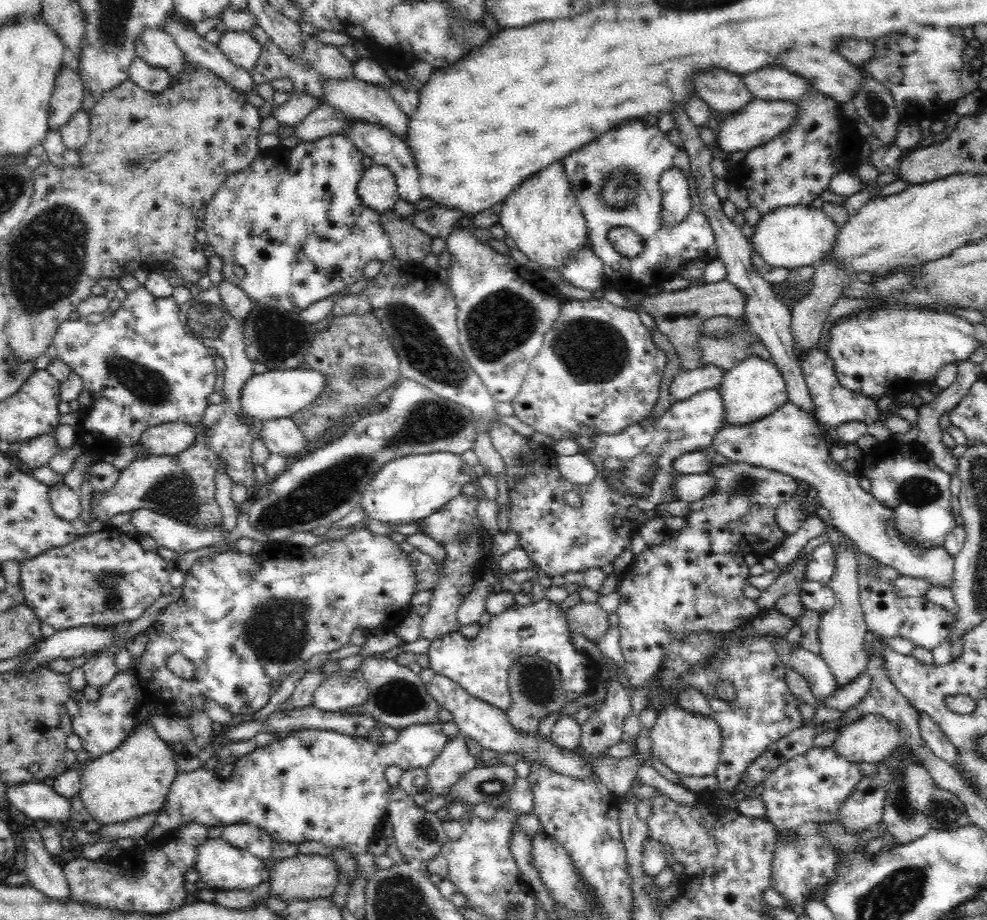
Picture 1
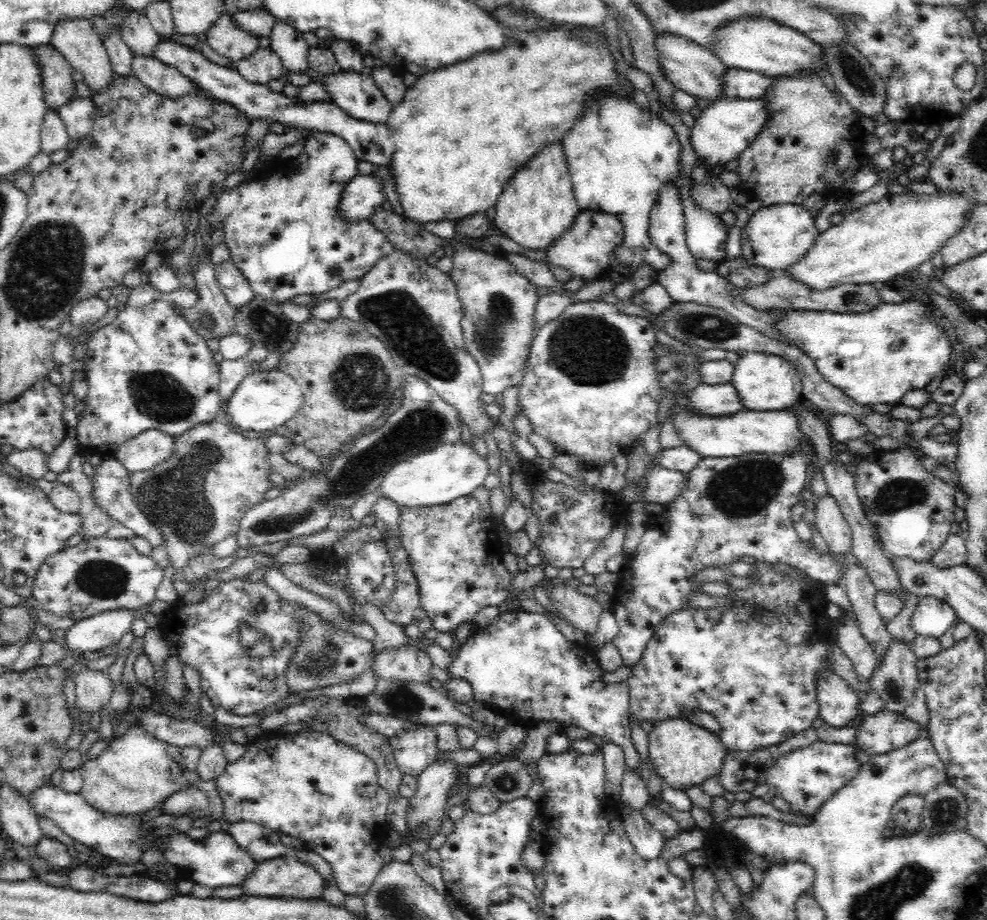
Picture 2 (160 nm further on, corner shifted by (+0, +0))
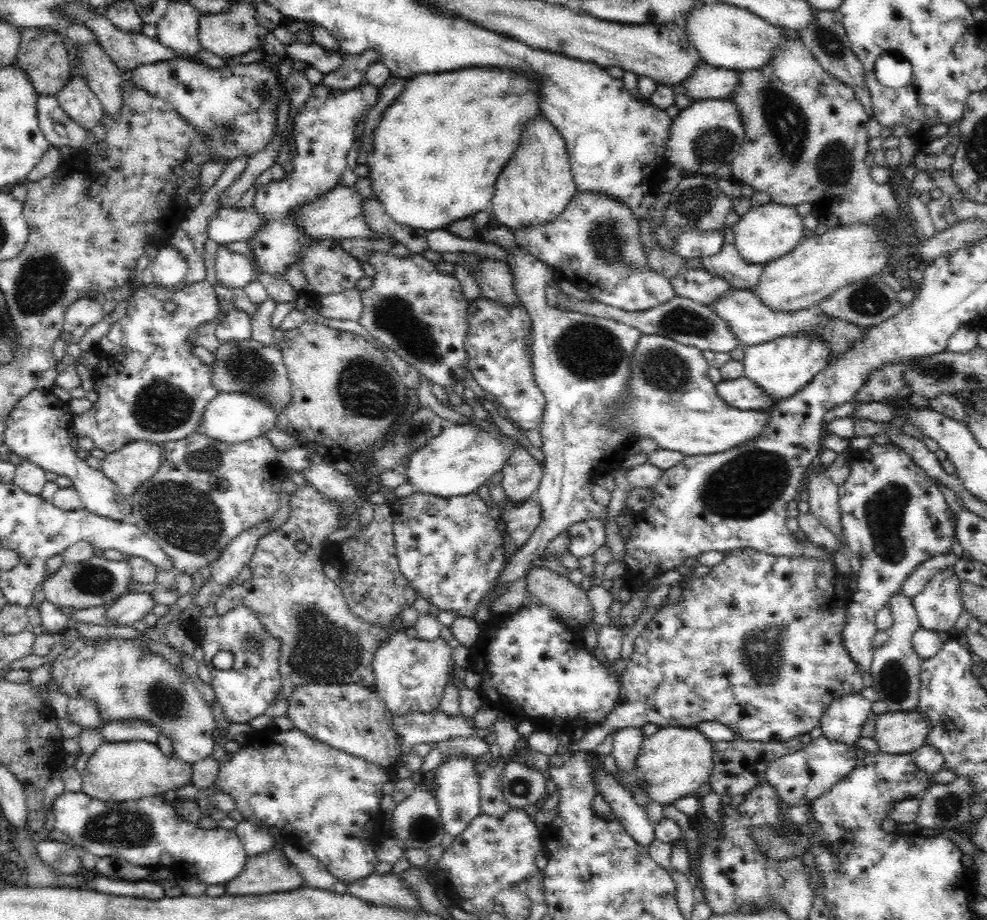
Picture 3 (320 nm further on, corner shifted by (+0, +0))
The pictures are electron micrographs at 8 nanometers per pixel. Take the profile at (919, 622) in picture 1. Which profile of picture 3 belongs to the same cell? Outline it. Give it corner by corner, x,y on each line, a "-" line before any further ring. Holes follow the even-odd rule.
954,567
938,571
911,603
919,616
921,628
944,632
956,624
964,601

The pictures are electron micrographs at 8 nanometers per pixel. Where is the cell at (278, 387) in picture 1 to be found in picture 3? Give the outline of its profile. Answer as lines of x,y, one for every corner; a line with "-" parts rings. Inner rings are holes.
219,392
210,402
208,402
200,420
200,434
206,435
208,439
235,445
246,442
251,438
258,438
261,434
266,434
272,430
276,424
275,410
268,402
262,401
256,394
250,393
226,393

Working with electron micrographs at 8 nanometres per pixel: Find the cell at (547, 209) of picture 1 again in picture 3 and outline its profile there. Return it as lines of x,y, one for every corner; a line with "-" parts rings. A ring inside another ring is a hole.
542,112
524,124
524,129
520,132
520,144
516,146
514,154
506,163
497,179
489,212
496,222
511,228
512,232
522,226
539,226
542,222
550,222
552,218
557,218
576,193
576,182
569,163
566,141

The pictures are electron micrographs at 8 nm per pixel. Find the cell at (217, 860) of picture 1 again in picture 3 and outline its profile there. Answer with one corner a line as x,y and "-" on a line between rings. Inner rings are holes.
68,792
54,800
51,808
54,810
54,828
63,832
70,840
71,844
80,846
83,853
94,854
98,858
104,856
119,856
125,858
130,864
145,868
159,868
184,864
189,866
192,873
197,874
202,882
207,885
222,885
232,878
236,878
244,868
248,856
241,840
232,829
222,826
211,829
199,827
196,823
186,820
178,815
173,802
165,798
165,794
153,795
152,797
140,798
136,801
125,802
103,802
88,797
84,792

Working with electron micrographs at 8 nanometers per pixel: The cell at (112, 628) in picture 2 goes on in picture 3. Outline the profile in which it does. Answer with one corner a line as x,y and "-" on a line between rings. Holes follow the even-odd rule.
153,592
128,593
114,601
114,605
107,610
108,618
116,620
118,624
131,626
154,608
154,599

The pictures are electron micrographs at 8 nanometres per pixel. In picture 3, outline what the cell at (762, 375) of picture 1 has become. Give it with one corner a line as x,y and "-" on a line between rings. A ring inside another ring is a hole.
799,333
744,348
741,364
744,365
745,376
755,382
771,400
779,402
792,397
796,390
806,386
816,374
826,368
830,357
831,348
823,338

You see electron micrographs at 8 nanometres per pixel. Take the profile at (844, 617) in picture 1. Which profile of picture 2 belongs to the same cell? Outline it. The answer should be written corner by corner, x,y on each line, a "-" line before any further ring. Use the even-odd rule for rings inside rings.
829,493
814,499
816,514
816,528
822,537
833,557
851,554
852,532
842,512
837,500

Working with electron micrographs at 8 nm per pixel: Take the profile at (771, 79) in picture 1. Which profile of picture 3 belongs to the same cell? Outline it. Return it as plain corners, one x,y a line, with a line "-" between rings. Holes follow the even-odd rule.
702,62
680,85
695,101
728,99
740,86
739,72

